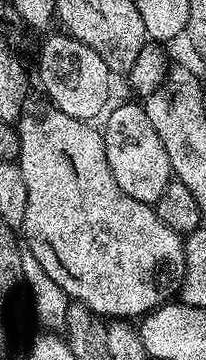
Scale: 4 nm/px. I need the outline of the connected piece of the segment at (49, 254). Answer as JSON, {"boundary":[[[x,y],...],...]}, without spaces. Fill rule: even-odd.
{"boundary":[[[59,111],[41,117],[25,116],[19,122],[18,164],[26,179],[26,219],[22,241],[42,263],[42,271],[62,287],[69,299],[76,300],[104,319],[140,319],[158,304],[156,277],[184,276],[184,242],[181,234],[170,231],[158,219],[153,206],[130,199],[106,163],[104,135],[95,124],[79,121]]]}

